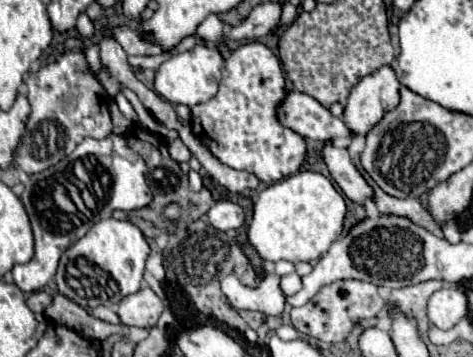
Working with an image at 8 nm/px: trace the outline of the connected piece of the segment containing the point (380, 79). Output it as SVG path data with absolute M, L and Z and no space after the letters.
M391 65L379 67L375 73L365 75L351 91L345 105L343 121L353 133L365 135L381 117L399 105L397 75Z

